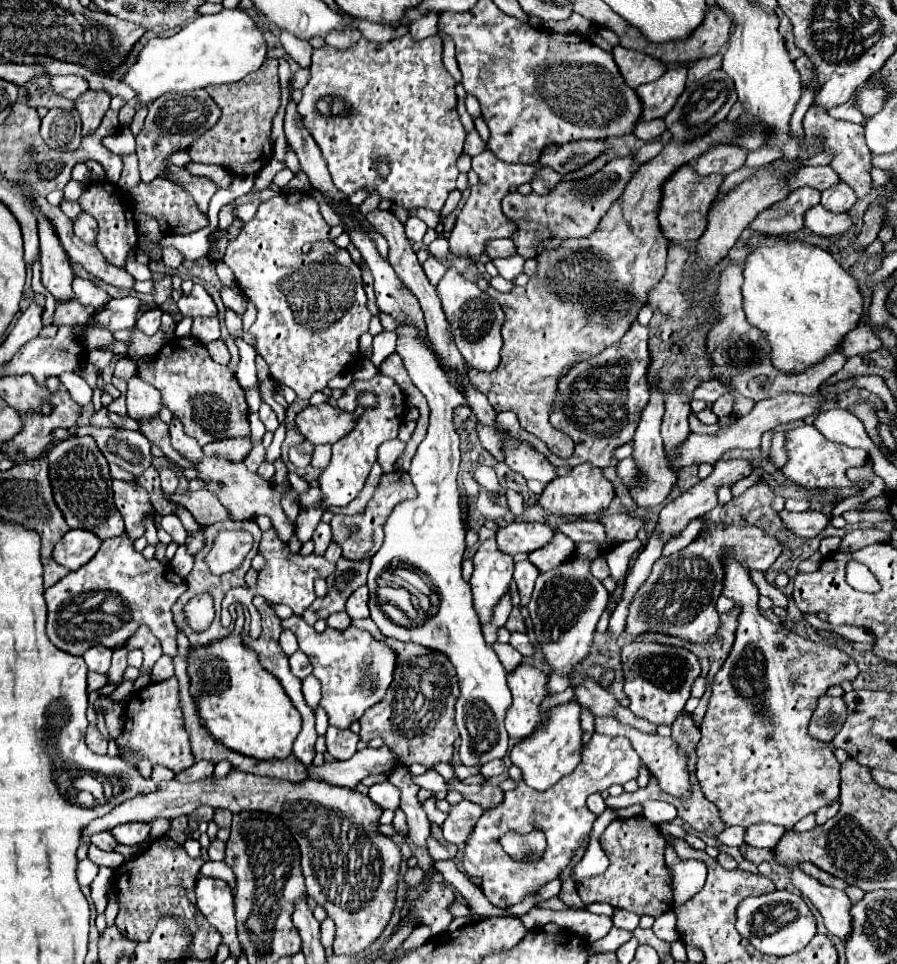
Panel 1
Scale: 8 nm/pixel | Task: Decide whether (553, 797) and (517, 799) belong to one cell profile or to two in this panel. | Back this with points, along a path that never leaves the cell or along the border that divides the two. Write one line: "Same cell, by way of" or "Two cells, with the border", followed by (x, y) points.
Same cell, by way of (535, 798)

